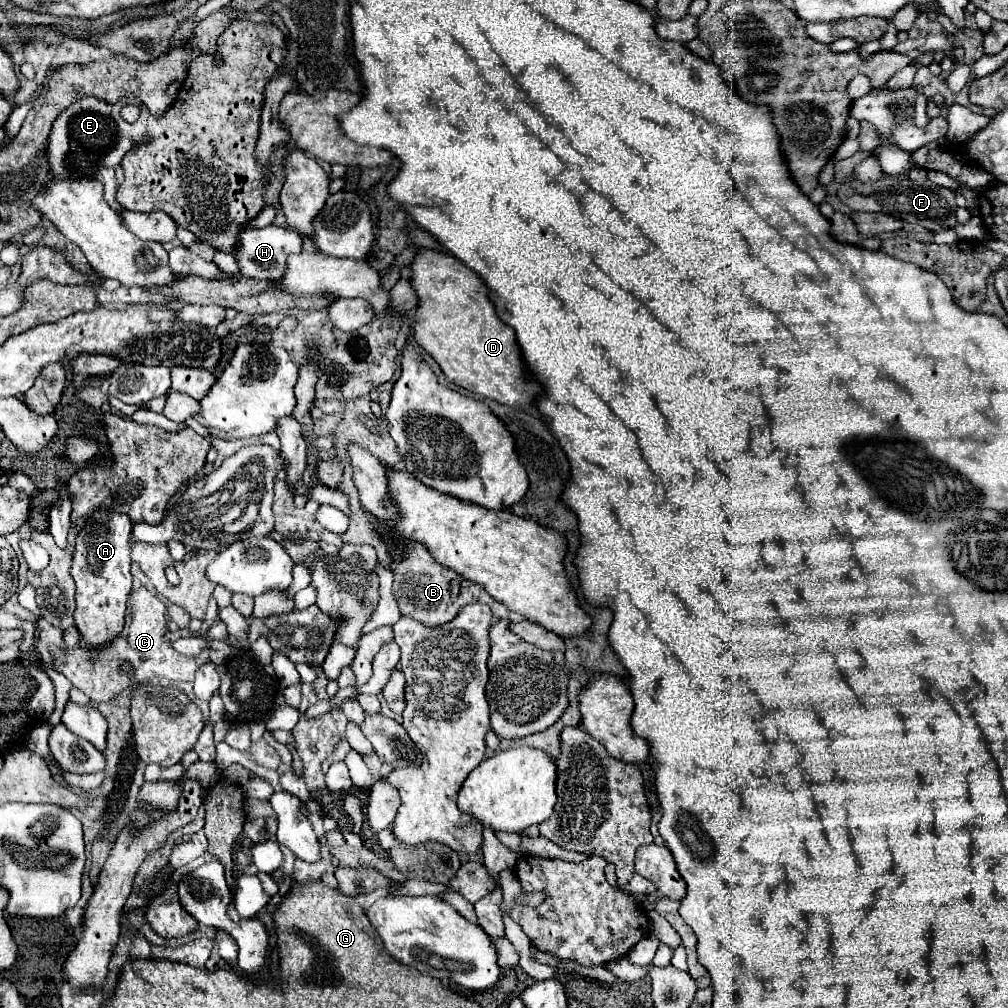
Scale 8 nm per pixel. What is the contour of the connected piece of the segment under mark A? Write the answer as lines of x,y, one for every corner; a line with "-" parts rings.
97,510
89,524
79,532
73,554
73,580
77,584
77,608
73,612
81,642
89,650
109,646
123,630
125,604
131,594
131,518
119,512

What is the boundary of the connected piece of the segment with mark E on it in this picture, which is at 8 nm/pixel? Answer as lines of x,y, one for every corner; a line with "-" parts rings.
85,96
59,114
49,136
47,158
53,166
55,178
95,178
101,168
99,160
117,142
117,126
111,118
111,106
103,100

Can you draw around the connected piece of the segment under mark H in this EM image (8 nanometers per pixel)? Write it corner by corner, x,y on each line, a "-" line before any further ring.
265,226
265,228
247,228
241,232
239,238
239,248
235,252
235,258
239,262
241,274
243,276
253,276
259,280
267,278
279,278
283,274
283,266
287,266
287,256
289,254
299,254
301,252
303,238
295,230
283,228
283,226

